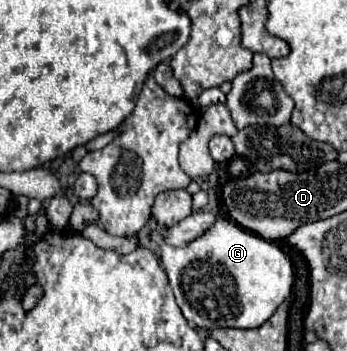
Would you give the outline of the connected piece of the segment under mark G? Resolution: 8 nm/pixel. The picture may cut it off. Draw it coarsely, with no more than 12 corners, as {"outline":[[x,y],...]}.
{"outline":[[218,219],[162,265],[188,323],[260,327],[291,297],[276,243]]}

